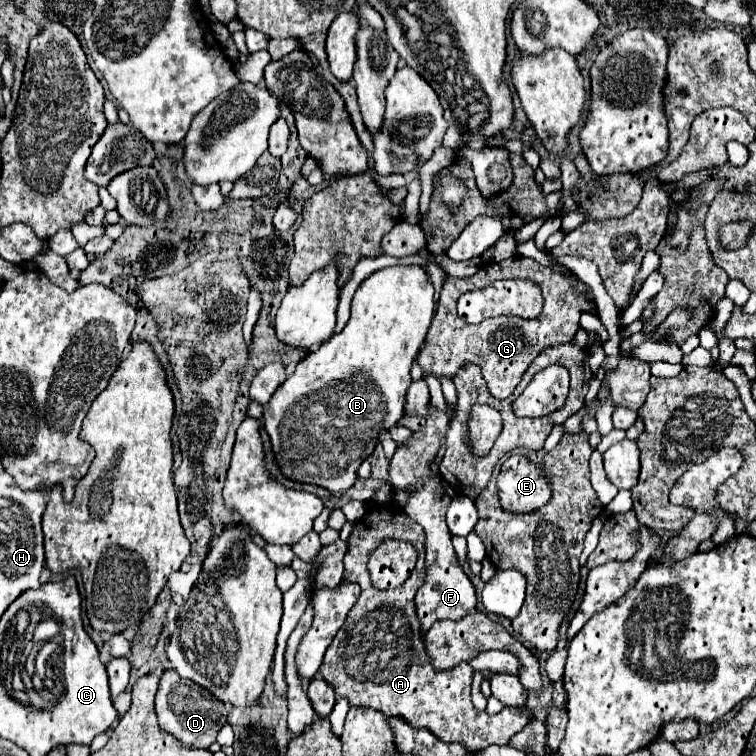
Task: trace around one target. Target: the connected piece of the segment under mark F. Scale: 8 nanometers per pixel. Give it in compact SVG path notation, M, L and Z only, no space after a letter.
M429 404L429 414L425 418L425 426L417 432L413 432L401 446L397 446L391 462L389 462L389 482L395 490L407 490L409 500L403 506L403 512L423 526L425 530L425 584L415 594L415 606L417 616L421 622L423 632L427 632L437 620L459 620L471 610L475 610L477 596L471 580L463 572L463 568L457 562L451 534L445 524L445 514L451 502L451 496L441 486L441 474L439 474L439 462L441 454L445 452L445 430L449 426L449 412L453 412L453 406L447 404L447 410L437 410L433 404Z

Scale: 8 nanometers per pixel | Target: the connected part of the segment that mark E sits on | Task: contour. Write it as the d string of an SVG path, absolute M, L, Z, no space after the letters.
M511 456L497 476L497 496L501 510L509 514L533 512L551 498L549 476L529 458Z

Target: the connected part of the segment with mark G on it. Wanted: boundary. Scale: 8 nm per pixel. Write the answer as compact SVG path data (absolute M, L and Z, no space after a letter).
M515 256L515 272L513 278L529 278L535 280L542 289L544 306L541 314L535 320L525 318L513 318L513 316L501 316L501 318L489 318L481 324L467 324L457 316L457 298L463 292L475 290L479 286L489 284L489 276L485 266L473 276L473 278L453 278L449 276L443 290L441 300L437 304L427 344L419 352L417 362L423 368L423 372L431 372L437 378L441 376L453 376L461 366L465 364L477 364L483 368L483 378L487 382L487 388L493 396L499 400L511 396L515 386L519 384L523 372L529 368L529 364L549 346L559 342L571 342L575 332L579 330L579 316L581 312L591 312L593 308L593 292L579 292L575 284L579 278L575 274L561 274L553 268L539 266L531 258L519 258Z

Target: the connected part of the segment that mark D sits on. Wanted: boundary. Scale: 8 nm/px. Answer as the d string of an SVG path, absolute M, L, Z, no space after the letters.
M175 670L163 672L159 690L155 696L155 710L159 716L159 726L163 726L173 736L177 736L181 744L189 748L209 748L209 744L215 742L219 730L227 722L225 706L203 686L197 686L191 680L179 678Z

